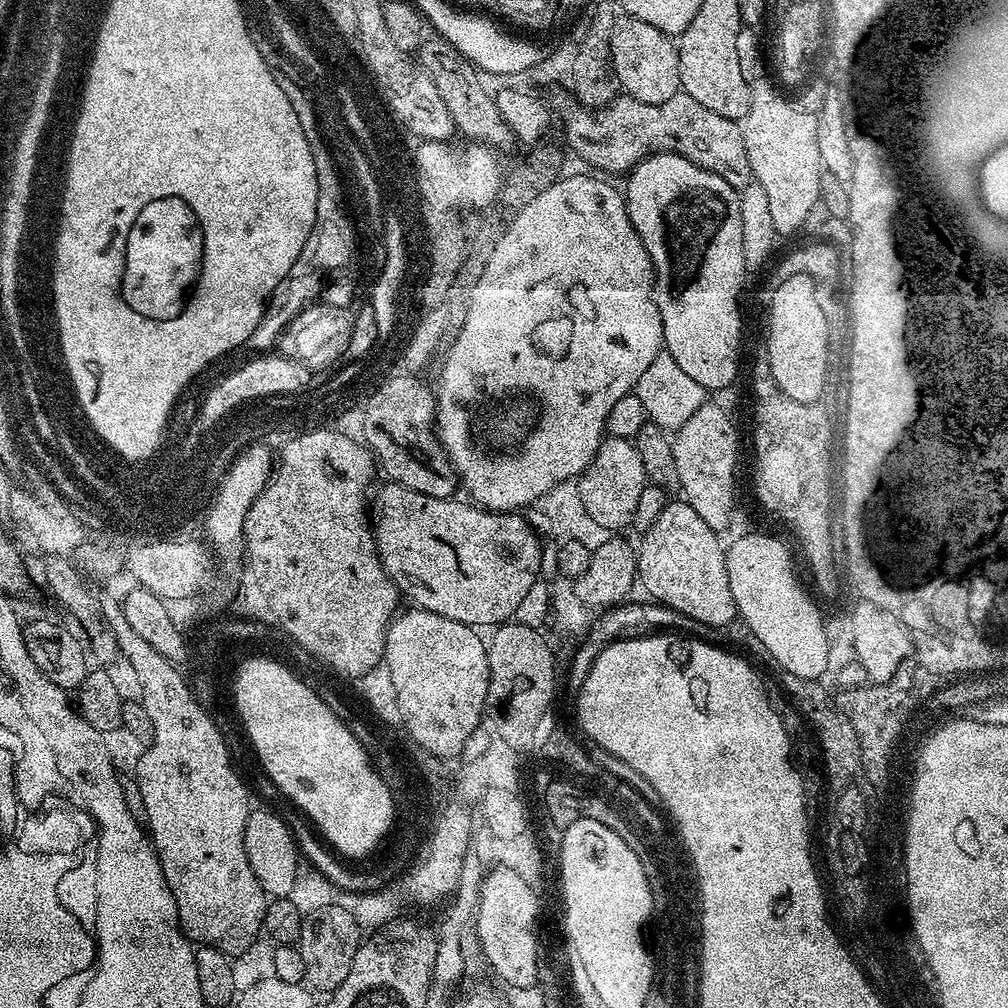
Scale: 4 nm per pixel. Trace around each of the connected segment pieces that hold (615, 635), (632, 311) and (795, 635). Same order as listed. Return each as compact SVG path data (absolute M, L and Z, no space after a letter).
M638 601L615 604L602 612L588 635L576 648L572 660L567 665L569 690L572 691L572 694L579 693L581 686L586 682L586 674L590 674L590 666L594 666L598 654L602 654L602 650L606 650L606 646L610 646L614 642L657 634L683 634L685 637L695 638L700 642L712 642L717 639L715 636L718 636L717 629L706 626L678 610L665 608L663 604Z
M588 174L592 176L568 176L565 175L559 180L554 180L547 186L541 187L542 190L535 193L533 201L528 203L528 208L523 208L522 215L516 218L512 224L512 232L504 235L504 240L498 242L496 248L496 256L491 256L490 262L485 265L488 272L479 269L480 288L474 288L472 295L472 313L470 319L464 327L464 336L459 336L454 340L453 344L456 347L454 359L448 360L448 369L446 369L446 391L438 390L436 405L436 421L434 423L435 431L438 433L438 439L444 445L444 450L448 454L448 459L452 461L452 467L456 469L456 474L462 488L469 492L471 499L475 501L479 507L487 508L490 512L514 512L524 510L527 504L535 505L540 497L546 495L553 488L560 484L571 481L573 478L579 478L592 467L592 461L595 460L598 454L599 446L606 437L606 429L604 423L608 417L608 412L618 402L618 398L629 395L635 389L638 378L642 378L642 373L650 366L650 362L654 362L654 358L658 358L658 354L664 348L664 331L662 330L662 318L660 312L656 308L654 299L654 273L652 271L652 263L646 254L646 246L642 246L642 238L638 238L638 234L634 230L634 226L628 217L628 211L624 205L624 193L618 187L615 188L612 184L607 184L604 179L596 174Z
M747 536L724 561L739 619L758 638L760 648L772 655L780 672L820 680L828 668L828 632L819 609L809 606L800 596L799 586L792 584L783 546L764 536Z

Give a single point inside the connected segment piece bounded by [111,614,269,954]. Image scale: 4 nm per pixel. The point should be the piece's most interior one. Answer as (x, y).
(199, 807)

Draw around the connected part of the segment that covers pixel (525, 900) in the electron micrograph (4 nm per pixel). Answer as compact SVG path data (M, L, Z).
M496 866L483 878L480 902L476 908L474 930L480 939L480 948L488 959L488 964L514 990L517 984L528 984L535 972L533 943L538 938L536 919L542 915L542 908L532 904L532 892L524 888L524 883L516 880L512 872Z

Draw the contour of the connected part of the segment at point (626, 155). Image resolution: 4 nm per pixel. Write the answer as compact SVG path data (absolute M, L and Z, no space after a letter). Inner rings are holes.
M683 90L661 104L638 102L638 98L623 94L595 110L579 102L572 104L564 116L564 132L569 146L592 167L589 169L627 174L639 160L656 152L673 152L702 166L702 170L718 174L718 178L726 178L737 190L753 183L743 127L735 120L722 118L722 114L714 114L714 110L706 110Z

